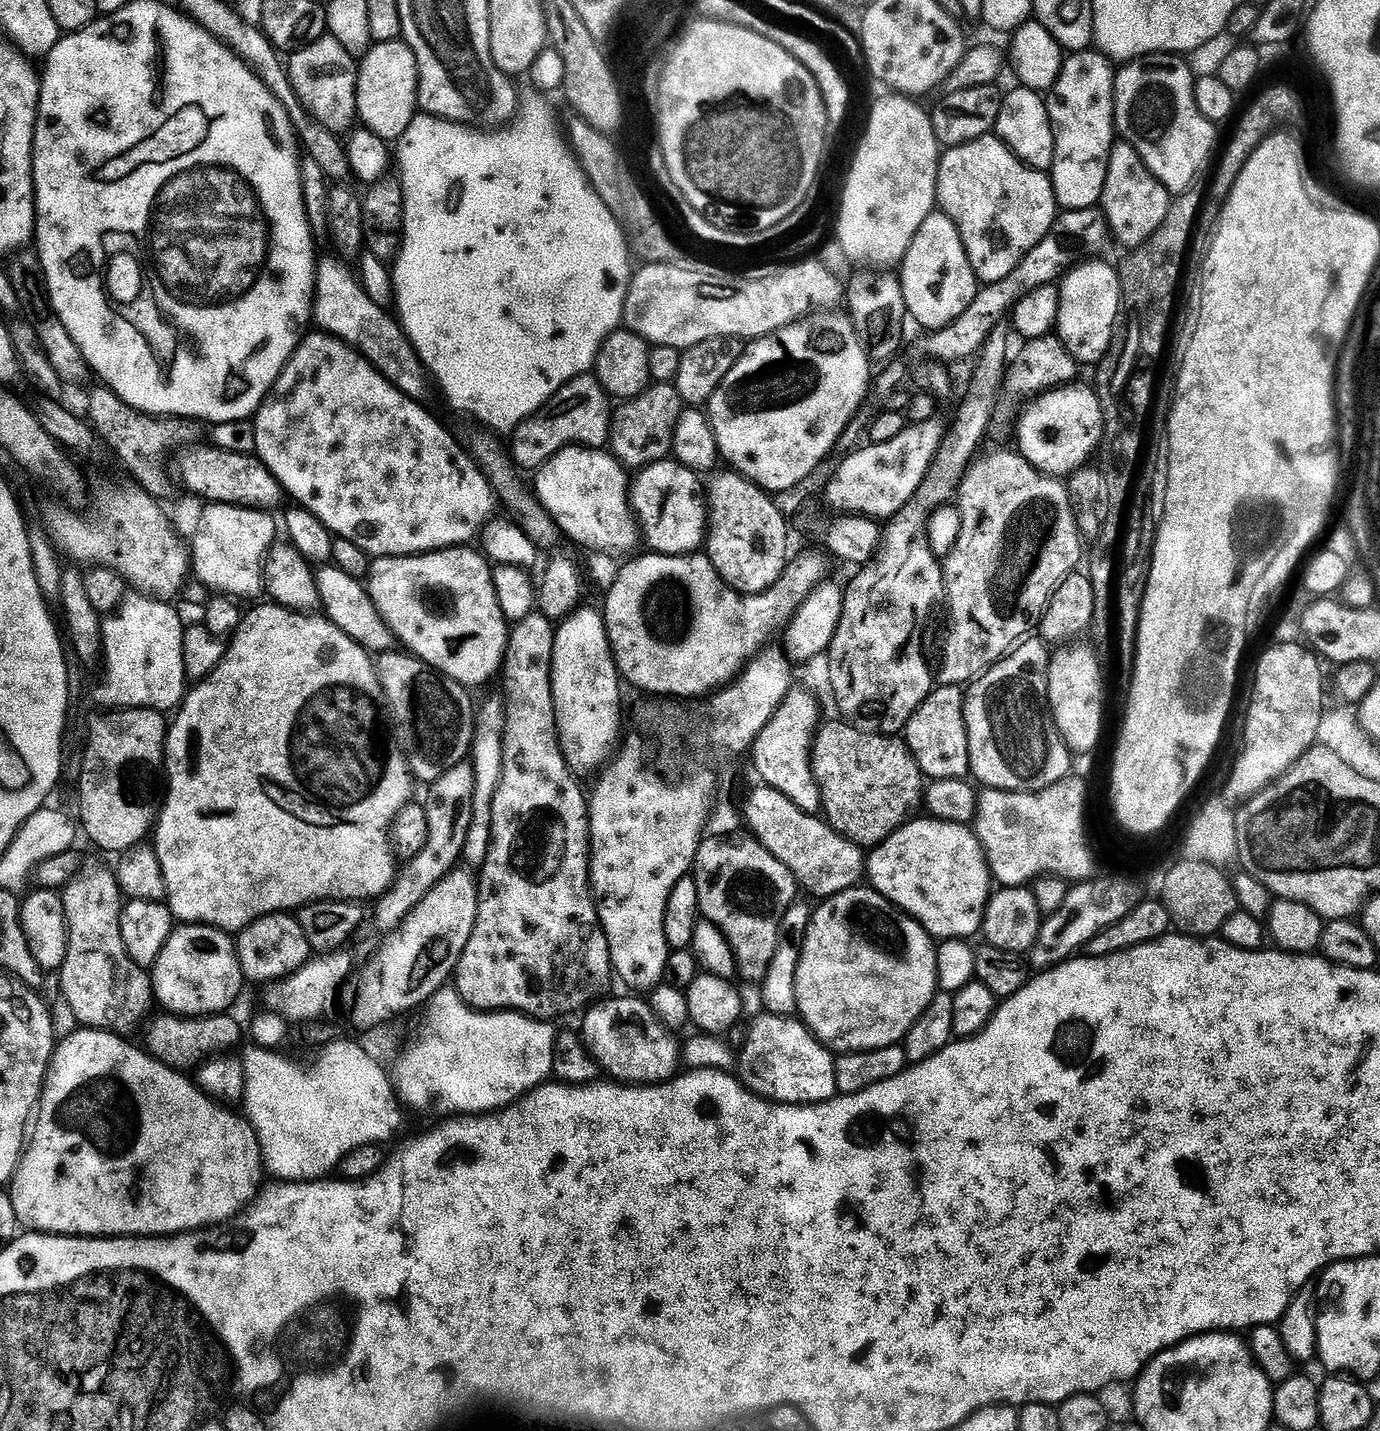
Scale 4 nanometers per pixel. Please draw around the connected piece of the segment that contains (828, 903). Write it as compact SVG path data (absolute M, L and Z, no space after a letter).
M857 886L848 888L837 896L829 896L823 901L821 908L817 907L812 914L812 921L808 927L808 933L802 946L802 954L798 962L798 978L796 979L796 1007L812 1035L827 1046L833 1053L843 1054L846 1052L865 1052L874 1050L882 1046L900 1044L905 1034L914 1026L914 1022L930 1006L930 1002L935 998L938 991L938 981L936 979L936 949L933 937L928 935L920 923L914 917L897 908L892 901L887 900L881 892L876 891L871 886Z

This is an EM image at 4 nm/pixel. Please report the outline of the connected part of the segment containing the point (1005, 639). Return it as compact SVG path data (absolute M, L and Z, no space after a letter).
M992 448L989 452L984 450L977 455L960 480L958 507L960 510L958 542L954 542L954 546L942 560L942 588L943 591L948 591L948 616L952 619L952 625L948 628L948 641L944 644L944 662L939 669L944 673L944 677L939 680L939 683L941 685L968 686L979 676L991 670L1017 644L1025 638L1031 637L1039 629L1042 618L1048 609L1048 604L1058 590L1058 586L1062 586L1064 579L1079 569L1076 567L1080 564L1082 533L1076 522L1076 511L1073 508L1072 495L1068 492L1067 483L1063 479L1047 476L1046 473L1038 471L1025 456L1021 456L1019 451L1013 449L1011 452L1008 448Z

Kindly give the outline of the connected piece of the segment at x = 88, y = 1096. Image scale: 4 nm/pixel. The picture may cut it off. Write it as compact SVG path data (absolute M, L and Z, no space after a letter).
M85 1027L57 1043L56 1051L52 1053L52 1063L48 1066L48 1075L44 1077L44 1090L40 1093L30 1139L24 1149L24 1155L20 1157L16 1175L10 1181L14 1210L19 1223L24 1228L28 1227L25 1229L35 1230L40 1234L85 1238L163 1238L196 1234L201 1230L208 1230L204 1228L210 1227L211 1224L224 1224L232 1219L235 1221L257 1199L262 1188L260 1179L266 1176L266 1169L252 1123L239 1111L231 1112L228 1109L231 1107L213 1100L208 1093L200 1089L195 1079L188 1077L187 1080L183 1071L168 1067L143 1047L140 1048L127 1044L115 1031Z

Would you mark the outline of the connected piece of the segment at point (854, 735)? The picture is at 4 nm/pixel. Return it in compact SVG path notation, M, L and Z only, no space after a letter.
M839 719L832 720L829 724L828 721L821 723L812 741L812 773L820 787L822 816L835 832L861 848L871 850L906 823L909 819L908 811L921 801L926 780L916 765L912 751L899 735L881 734L876 730L867 732L856 725L859 723Z

